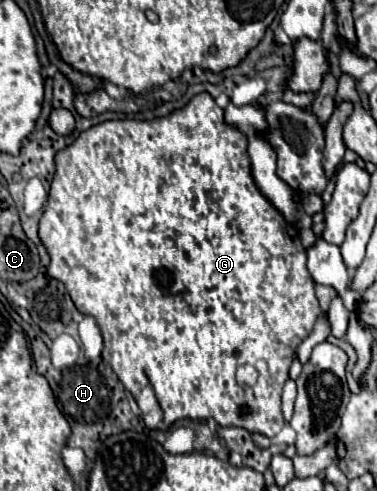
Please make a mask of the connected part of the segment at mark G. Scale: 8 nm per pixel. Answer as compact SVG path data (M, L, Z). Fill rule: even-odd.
M209 93L195 95L183 109L177 109L165 117L151 121L115 119L93 125L83 131L69 147L55 155L55 177L49 191L49 201L39 221L39 237L51 257L49 275L65 283L75 307L83 315L93 315L103 333L103 361L113 367L125 389L137 399L143 419L149 429L169 429L177 419L209 419L213 417L223 427L243 427L249 433L261 433L275 437L285 425L281 413L281 391L289 379L289 365L295 357L299 343L313 331L317 317L321 315L319 301L315 297L315 283L307 271L307 255L299 239L299 231L285 221L285 217L269 203L269 199L257 189L251 163L247 155L245 135L225 125L223 109L213 101ZM239 365L253 365L259 379L253 387L241 387L235 381L235 369Z

